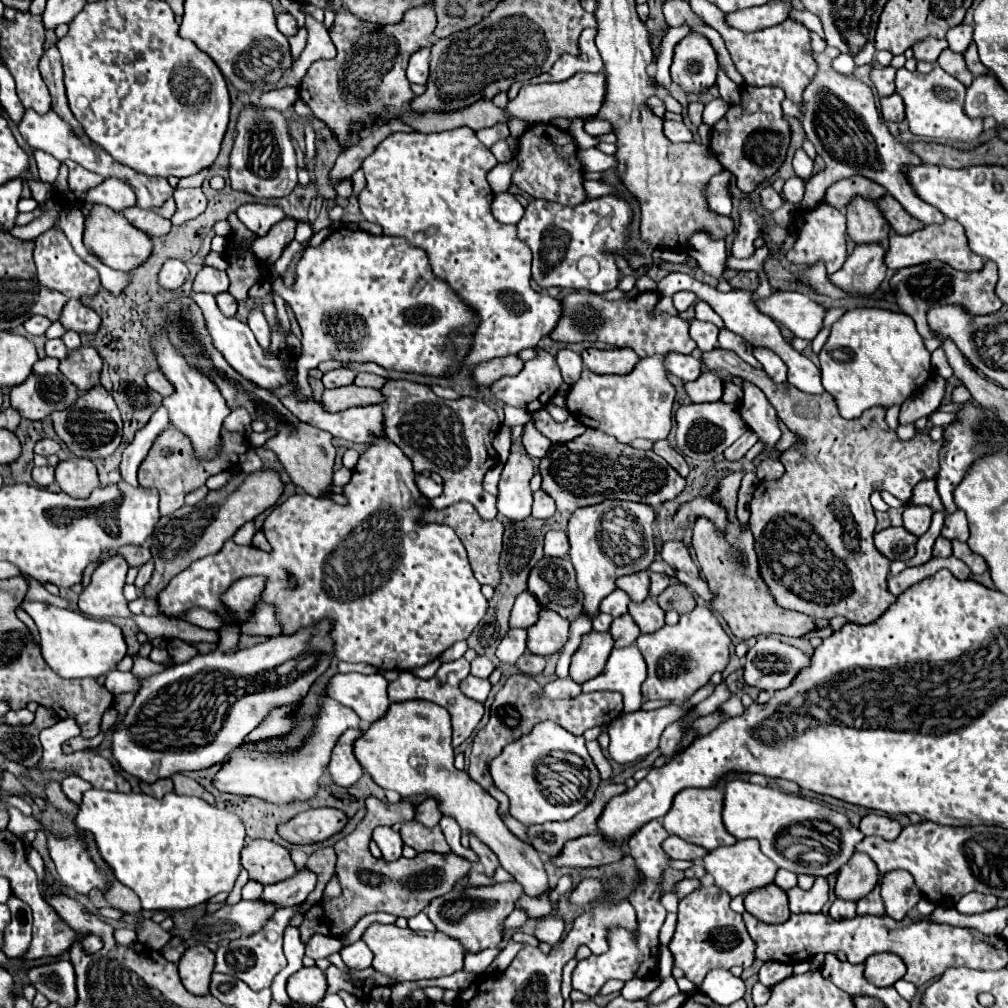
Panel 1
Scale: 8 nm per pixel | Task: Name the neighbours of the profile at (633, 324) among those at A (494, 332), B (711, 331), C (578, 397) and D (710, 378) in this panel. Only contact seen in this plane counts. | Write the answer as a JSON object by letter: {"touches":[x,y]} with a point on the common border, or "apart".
{"A":{"touches":[559,319]},"B":{"touches":[689,333]},"C":{"touches":[652,354]},"D":"apart"}

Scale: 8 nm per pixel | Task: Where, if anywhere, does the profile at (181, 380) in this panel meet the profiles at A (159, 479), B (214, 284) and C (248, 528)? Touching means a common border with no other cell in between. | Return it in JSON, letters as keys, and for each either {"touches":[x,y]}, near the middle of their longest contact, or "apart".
{"A":{"touches":[192,448]},"B":"apart","C":"apart"}

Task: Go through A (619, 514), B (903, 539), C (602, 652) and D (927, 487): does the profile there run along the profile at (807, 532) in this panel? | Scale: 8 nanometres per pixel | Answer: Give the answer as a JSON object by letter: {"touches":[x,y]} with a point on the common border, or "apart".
{"A":"apart","B":{"touches":[878,550]},"C":"apart","D":{"touches":[916,484]}}

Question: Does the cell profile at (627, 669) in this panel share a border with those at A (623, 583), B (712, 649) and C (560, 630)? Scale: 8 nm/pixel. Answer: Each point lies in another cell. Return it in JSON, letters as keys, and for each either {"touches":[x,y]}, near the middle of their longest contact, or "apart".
{"A":"apart","B":{"touches":[646,669]},"C":"apart"}

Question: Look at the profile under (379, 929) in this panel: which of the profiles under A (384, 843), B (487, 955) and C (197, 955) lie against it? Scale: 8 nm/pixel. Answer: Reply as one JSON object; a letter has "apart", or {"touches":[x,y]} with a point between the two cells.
{"A":"apart","B":{"touches":[463,959]},"C":"apart"}

